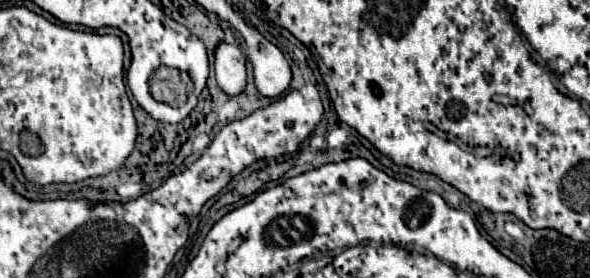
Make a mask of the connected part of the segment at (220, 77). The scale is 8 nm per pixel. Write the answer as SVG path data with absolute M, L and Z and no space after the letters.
M220 41L214 49L214 71L218 87L228 95L238 95L246 85L246 57L244 53L226 41Z

